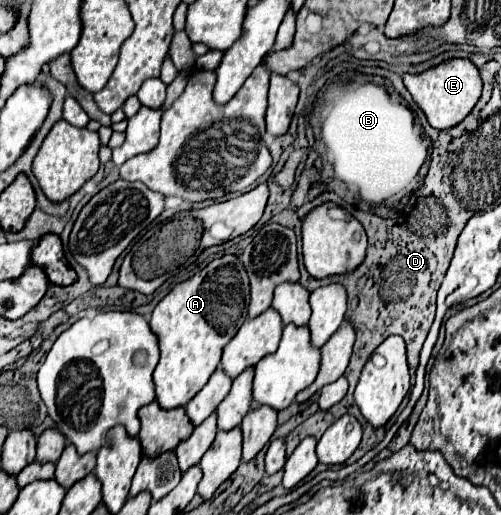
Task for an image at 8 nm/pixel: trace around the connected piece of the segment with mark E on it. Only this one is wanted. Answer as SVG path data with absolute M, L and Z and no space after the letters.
M467 58L445 60L421 74L403 74L403 82L417 106L425 112L429 124L437 130L459 124L459 120L463 120L463 116L467 116L471 108L477 104L483 86L477 66Z

